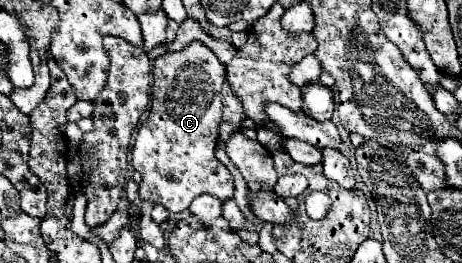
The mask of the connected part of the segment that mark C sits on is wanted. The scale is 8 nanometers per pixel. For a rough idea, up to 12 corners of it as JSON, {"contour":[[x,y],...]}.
{"contour":[[200,41],[154,61],[132,149],[142,199],[222,203],[224,65]]}

